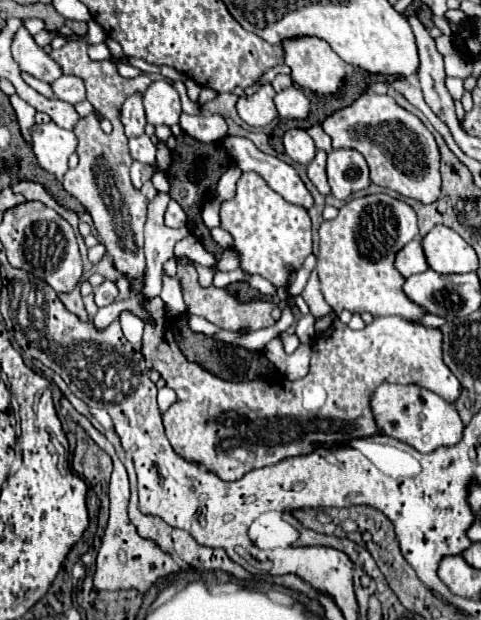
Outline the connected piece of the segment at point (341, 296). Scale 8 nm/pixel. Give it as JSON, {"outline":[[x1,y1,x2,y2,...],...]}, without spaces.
{"outline":[[369,194,363,198,353,198,347,202,335,220,325,220,319,228,319,253,317,255,317,271,321,280,321,292,327,300,327,304,341,314,343,310,349,312,371,312,373,316,401,316,405,320,417,320,425,314,421,306,409,302,401,290,403,276,395,270,393,258,401,246,405,246,409,240,413,240,419,234,417,228,417,214,415,210,389,194]]}

